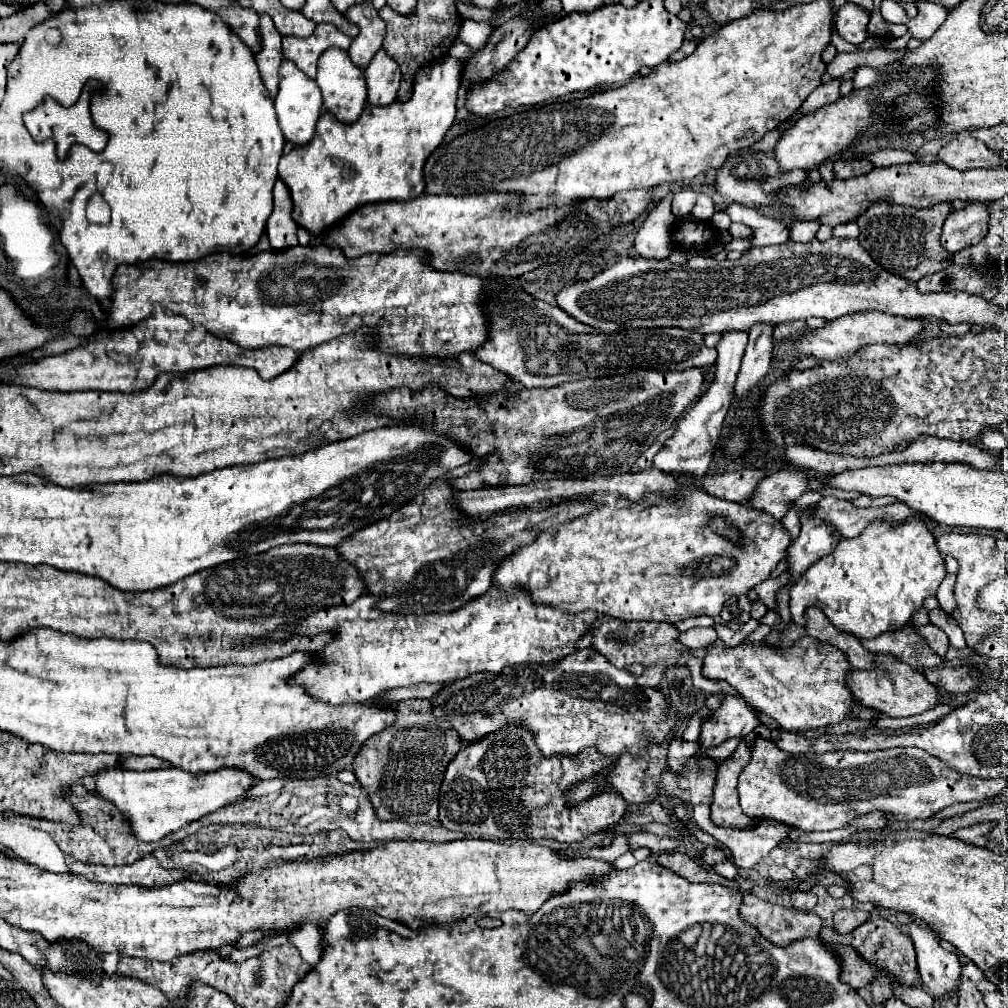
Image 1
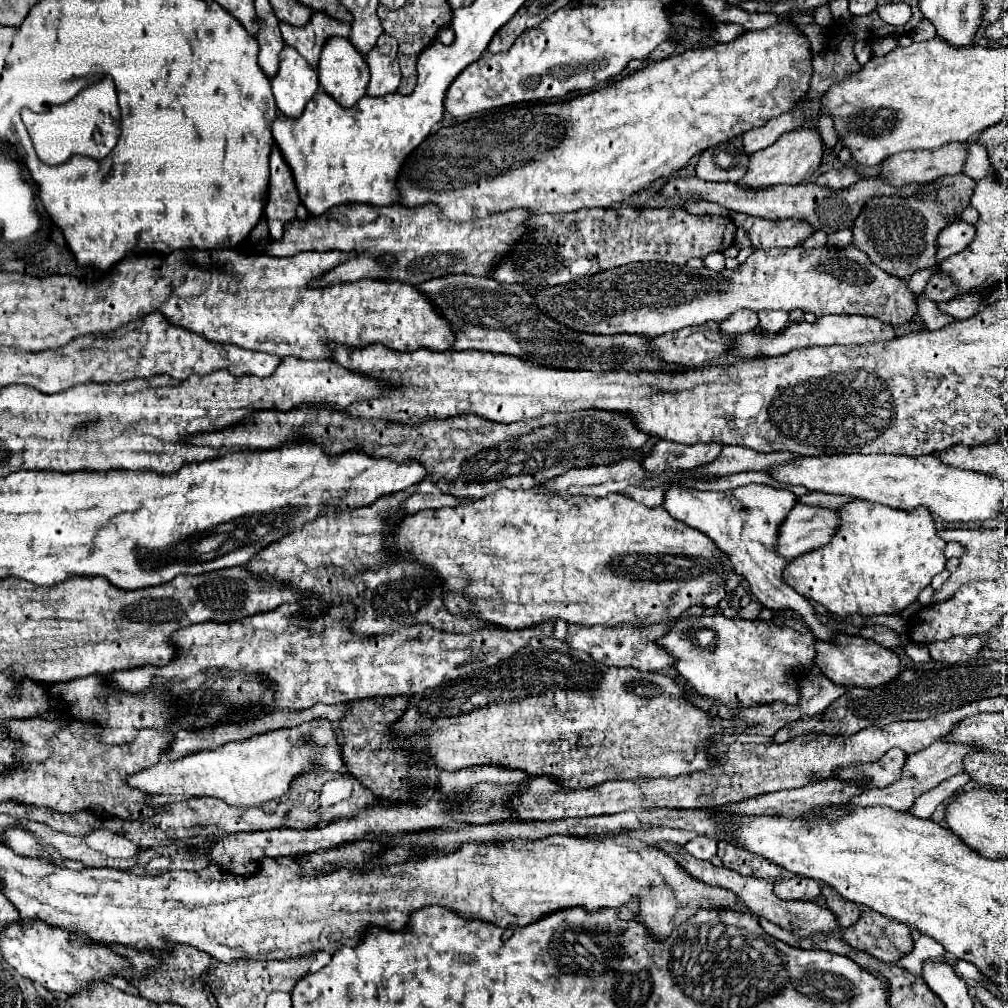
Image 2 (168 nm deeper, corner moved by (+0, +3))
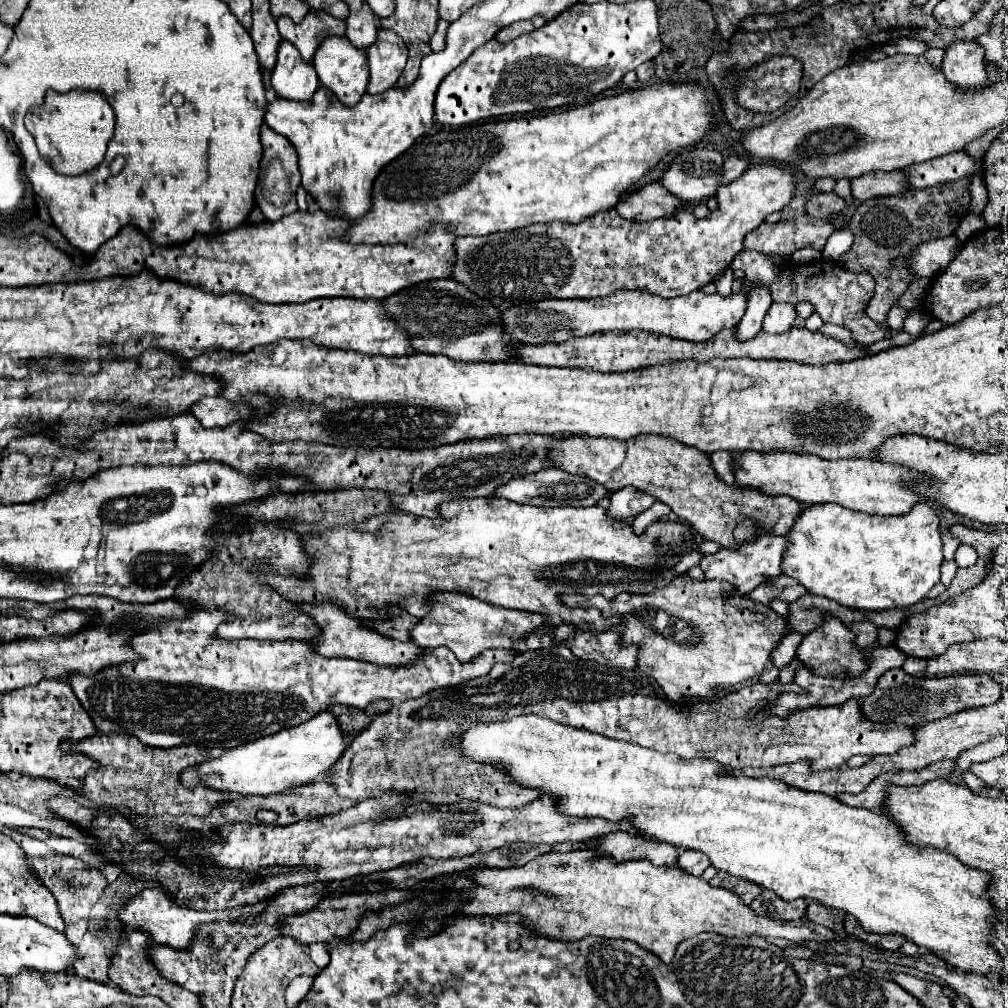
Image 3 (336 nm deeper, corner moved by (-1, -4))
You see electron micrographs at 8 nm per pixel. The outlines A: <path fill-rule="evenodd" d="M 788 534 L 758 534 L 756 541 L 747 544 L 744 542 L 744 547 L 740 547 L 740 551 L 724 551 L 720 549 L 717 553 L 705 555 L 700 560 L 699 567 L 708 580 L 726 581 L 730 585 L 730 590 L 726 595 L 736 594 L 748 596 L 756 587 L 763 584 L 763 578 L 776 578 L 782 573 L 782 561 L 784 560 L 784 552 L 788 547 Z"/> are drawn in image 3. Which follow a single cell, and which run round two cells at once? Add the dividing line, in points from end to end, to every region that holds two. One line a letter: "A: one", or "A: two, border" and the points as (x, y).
A: one

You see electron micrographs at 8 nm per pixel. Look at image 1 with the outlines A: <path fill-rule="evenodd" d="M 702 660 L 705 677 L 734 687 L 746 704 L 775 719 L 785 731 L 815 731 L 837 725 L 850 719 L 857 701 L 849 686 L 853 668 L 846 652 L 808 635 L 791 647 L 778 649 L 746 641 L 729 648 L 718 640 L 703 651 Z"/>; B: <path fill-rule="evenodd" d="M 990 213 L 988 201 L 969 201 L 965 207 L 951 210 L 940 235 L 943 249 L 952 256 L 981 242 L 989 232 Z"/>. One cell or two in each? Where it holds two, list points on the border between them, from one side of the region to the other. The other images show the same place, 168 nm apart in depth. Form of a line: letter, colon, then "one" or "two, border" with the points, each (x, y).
A: one
B: one

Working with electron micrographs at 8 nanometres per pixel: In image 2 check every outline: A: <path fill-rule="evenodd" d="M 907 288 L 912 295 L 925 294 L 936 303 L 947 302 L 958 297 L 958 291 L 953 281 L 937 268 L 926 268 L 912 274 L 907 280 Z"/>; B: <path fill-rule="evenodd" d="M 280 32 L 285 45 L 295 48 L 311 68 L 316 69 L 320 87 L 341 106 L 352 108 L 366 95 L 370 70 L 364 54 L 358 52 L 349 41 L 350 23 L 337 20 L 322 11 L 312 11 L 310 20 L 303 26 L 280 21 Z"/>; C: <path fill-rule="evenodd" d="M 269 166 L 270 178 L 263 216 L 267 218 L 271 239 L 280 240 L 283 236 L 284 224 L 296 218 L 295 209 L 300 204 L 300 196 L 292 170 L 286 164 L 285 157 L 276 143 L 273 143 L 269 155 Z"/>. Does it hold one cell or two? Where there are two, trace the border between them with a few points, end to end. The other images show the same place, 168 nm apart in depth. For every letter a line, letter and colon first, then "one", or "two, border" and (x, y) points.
A: two, border (937, 270), (930, 277), (922, 293)
B: two, border (347, 38), (336, 35), (332, 36), (322, 46), (316, 68)
C: one

